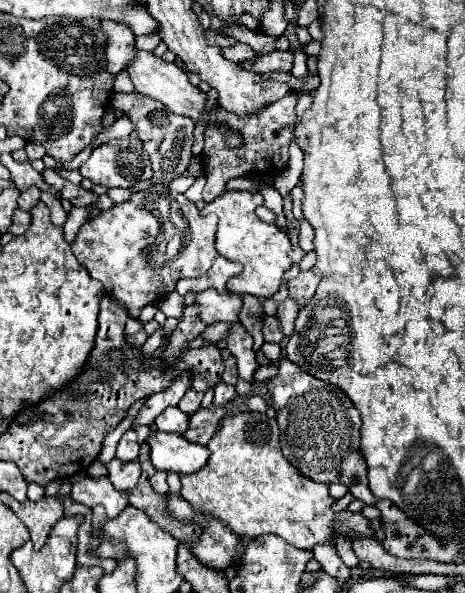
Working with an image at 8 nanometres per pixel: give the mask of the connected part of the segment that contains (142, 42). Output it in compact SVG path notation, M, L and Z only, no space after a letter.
M148 33L148 35L138 35L138 37L136 37L136 47L138 47L138 49L154 51L158 43L160 43L158 33Z

